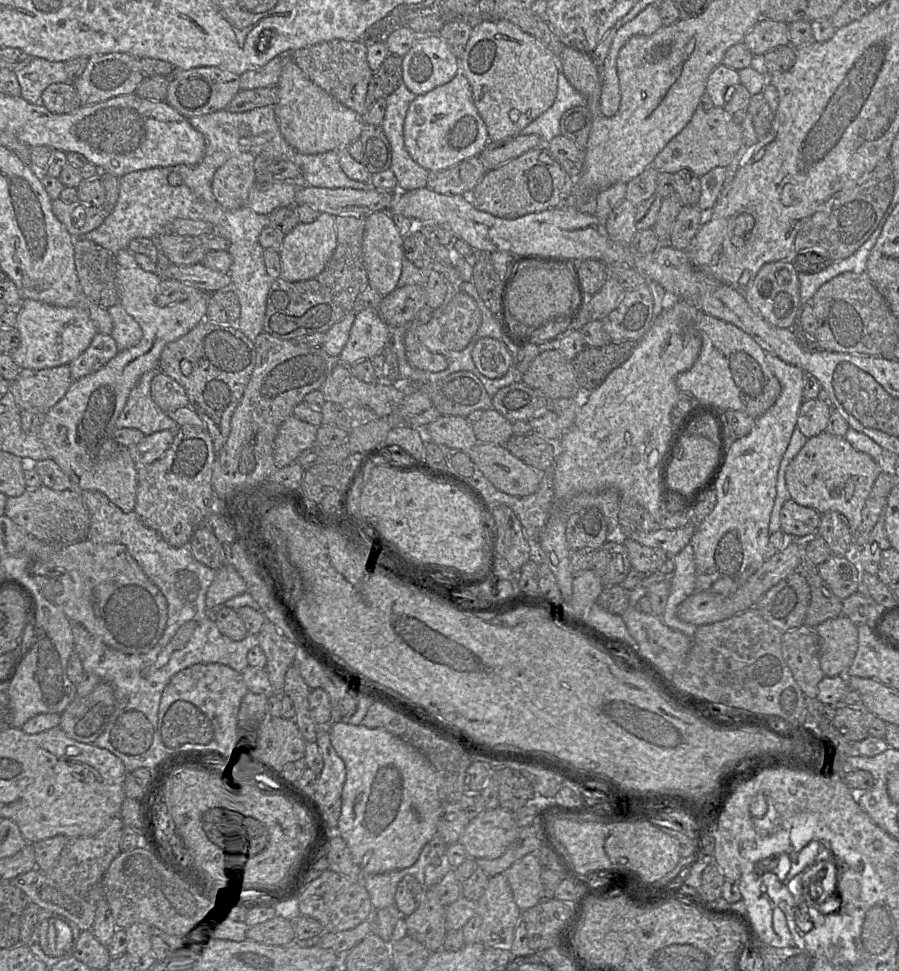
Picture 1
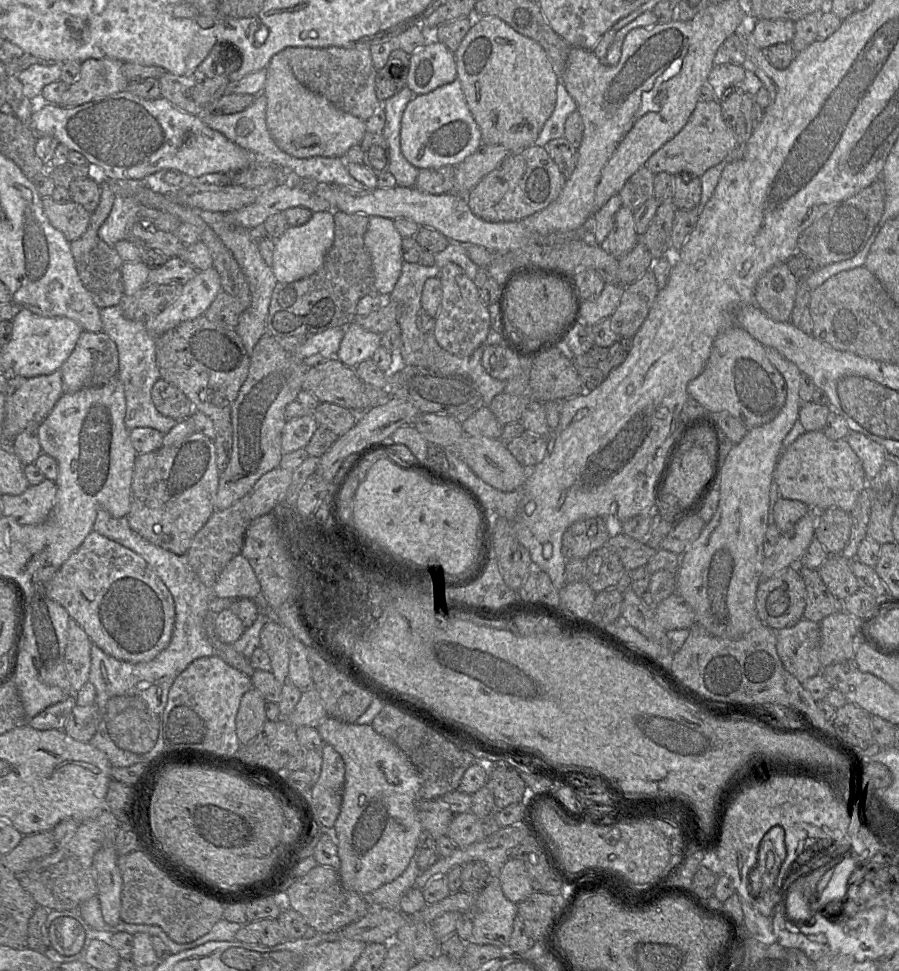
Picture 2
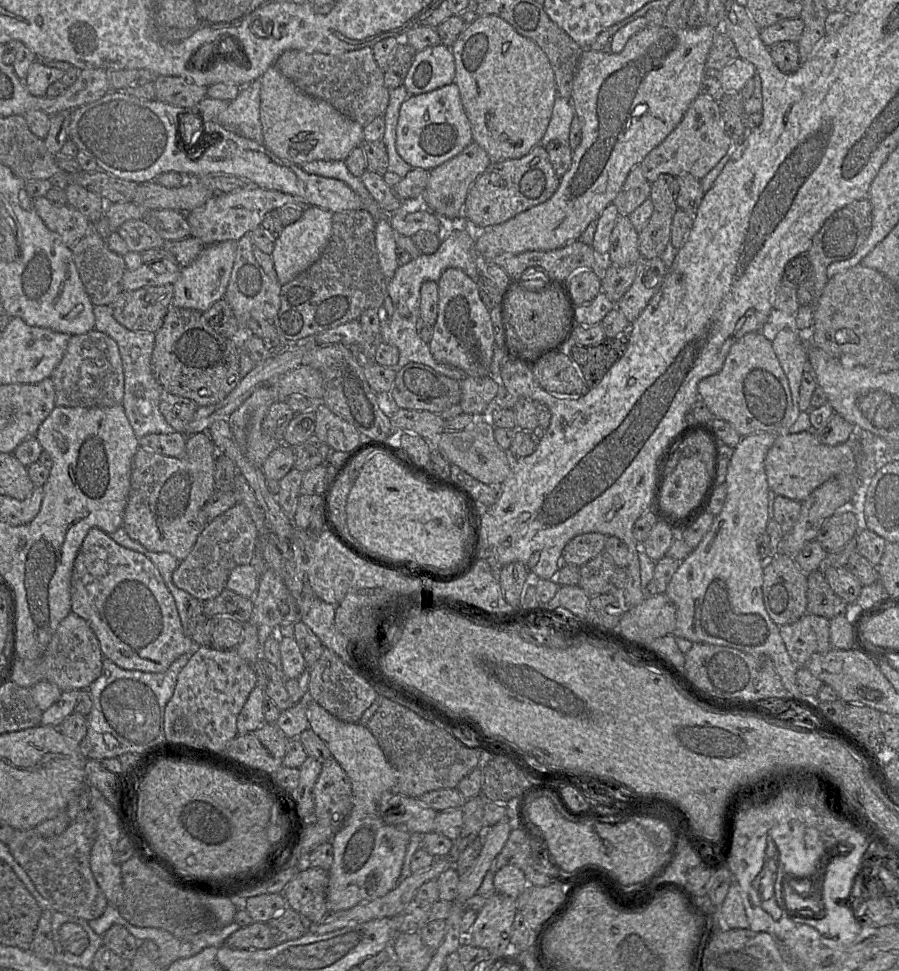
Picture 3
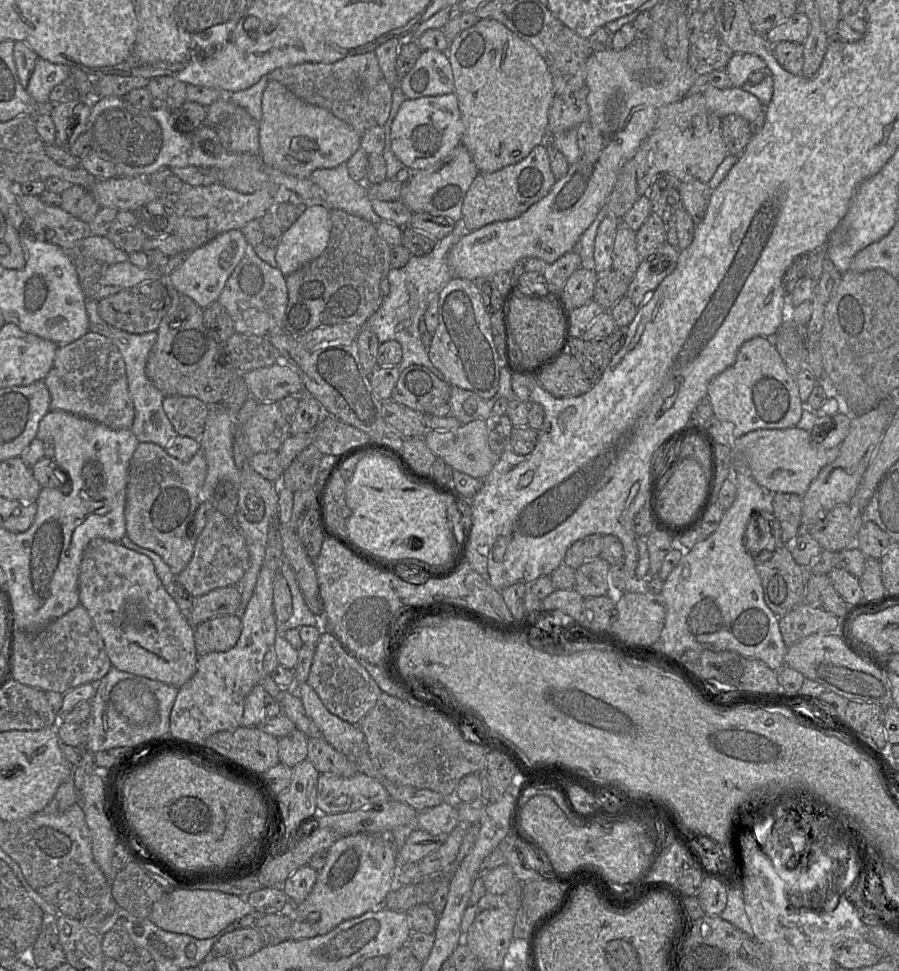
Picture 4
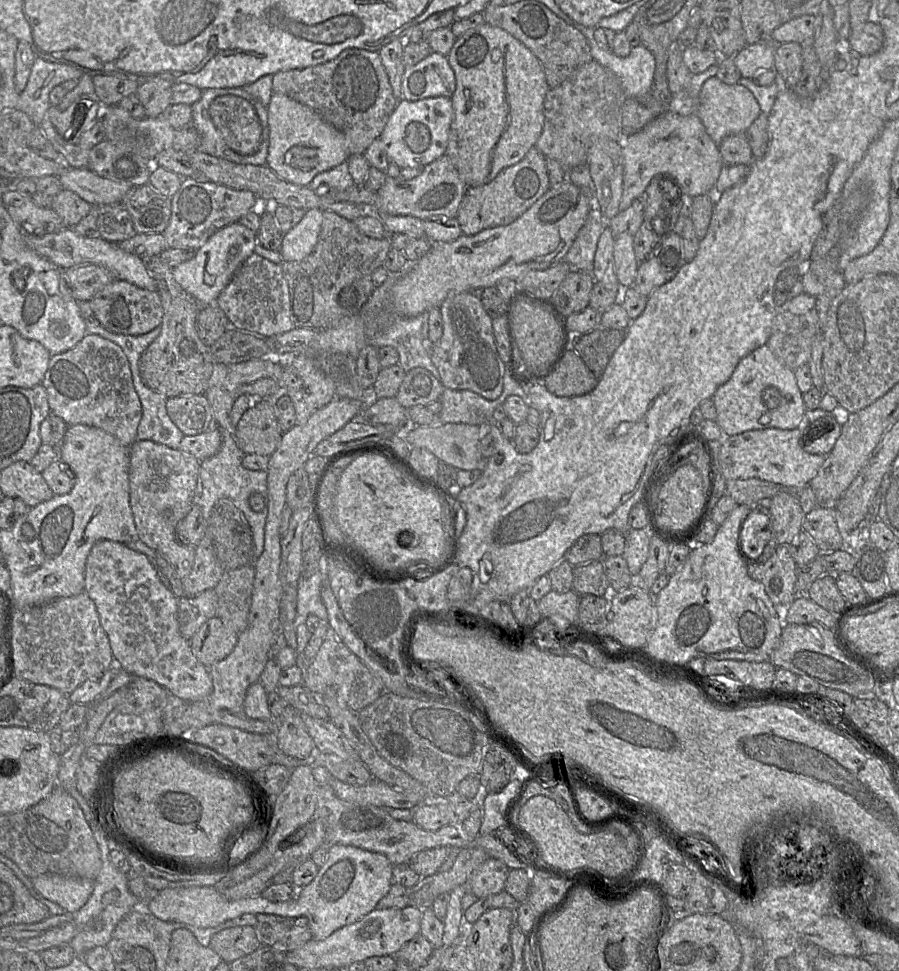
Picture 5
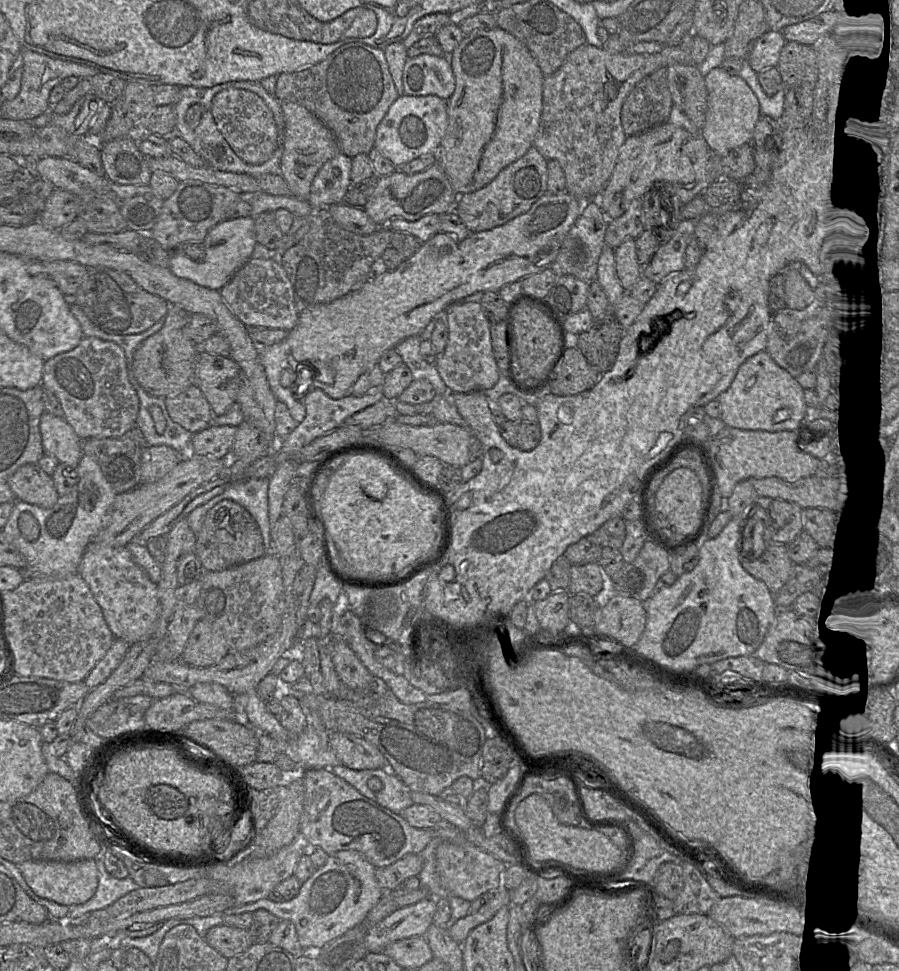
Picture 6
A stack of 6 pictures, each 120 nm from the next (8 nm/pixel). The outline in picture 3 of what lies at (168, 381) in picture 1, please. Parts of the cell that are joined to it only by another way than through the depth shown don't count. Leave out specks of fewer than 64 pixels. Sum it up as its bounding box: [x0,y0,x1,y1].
[160,390,198,433]

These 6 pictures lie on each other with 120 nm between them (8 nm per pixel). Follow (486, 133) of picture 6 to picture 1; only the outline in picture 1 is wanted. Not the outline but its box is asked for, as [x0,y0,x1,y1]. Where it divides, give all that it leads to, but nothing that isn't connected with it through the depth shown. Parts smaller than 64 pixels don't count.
[459,18,560,141]

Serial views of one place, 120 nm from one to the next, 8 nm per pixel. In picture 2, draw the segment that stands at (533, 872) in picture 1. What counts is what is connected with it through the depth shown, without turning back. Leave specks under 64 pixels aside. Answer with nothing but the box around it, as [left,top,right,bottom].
[499,859,534,904]

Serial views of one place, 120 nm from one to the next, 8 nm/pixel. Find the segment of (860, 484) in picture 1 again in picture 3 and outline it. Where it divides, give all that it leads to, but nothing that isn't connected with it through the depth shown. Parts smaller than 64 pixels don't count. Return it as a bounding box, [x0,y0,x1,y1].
[764,431,856,501]

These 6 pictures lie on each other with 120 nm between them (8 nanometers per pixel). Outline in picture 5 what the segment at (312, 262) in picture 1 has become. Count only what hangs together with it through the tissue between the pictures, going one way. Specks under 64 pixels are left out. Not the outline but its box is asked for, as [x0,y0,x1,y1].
[280,208,323,261]

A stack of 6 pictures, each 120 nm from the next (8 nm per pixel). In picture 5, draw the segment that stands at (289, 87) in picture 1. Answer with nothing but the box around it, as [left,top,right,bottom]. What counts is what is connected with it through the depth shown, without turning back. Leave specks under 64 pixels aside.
[266,92,350,186]

